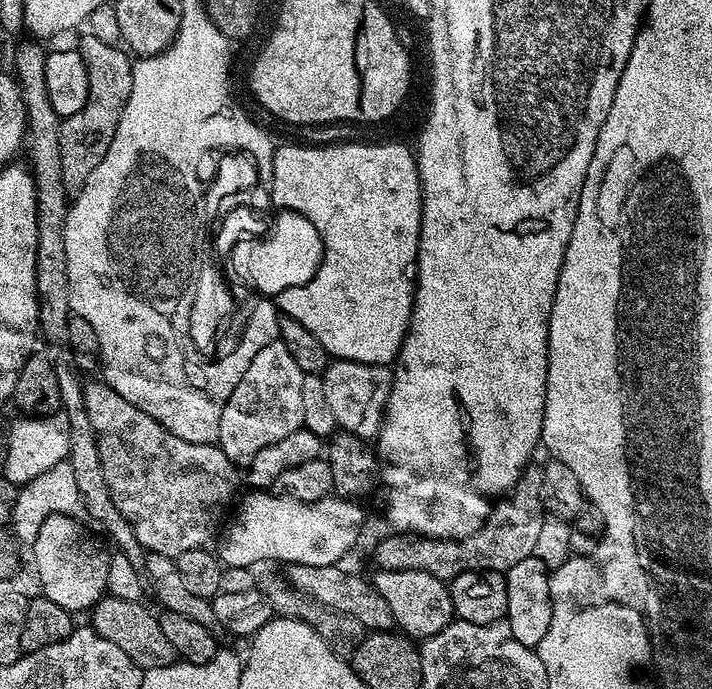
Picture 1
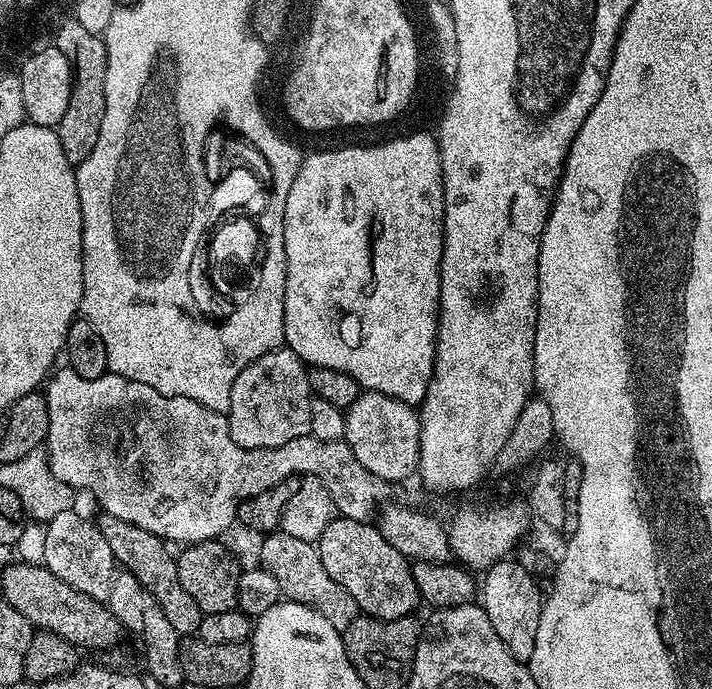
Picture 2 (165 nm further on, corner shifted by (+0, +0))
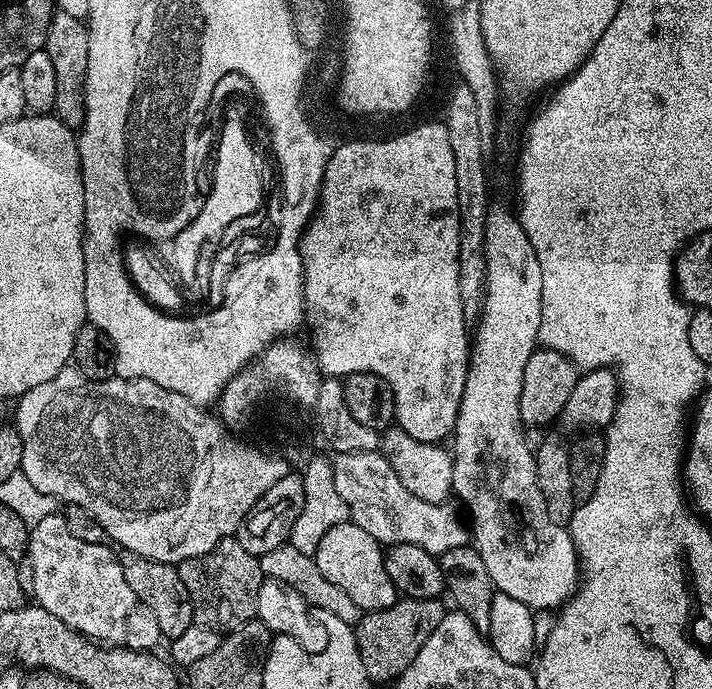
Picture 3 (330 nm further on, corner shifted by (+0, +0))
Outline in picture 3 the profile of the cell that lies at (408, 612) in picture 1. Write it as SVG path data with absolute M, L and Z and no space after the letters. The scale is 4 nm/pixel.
M345 522L338 526L330 526L330 530L326 530L322 542L318 542L314 559L318 570L322 570L322 574L326 574L330 582L334 582L334 586L346 590L346 594L354 598L361 610L377 612L394 606L398 599L394 582L390 582L390 574L386 574L384 553L385 549L380 541L366 534L362 526Z

